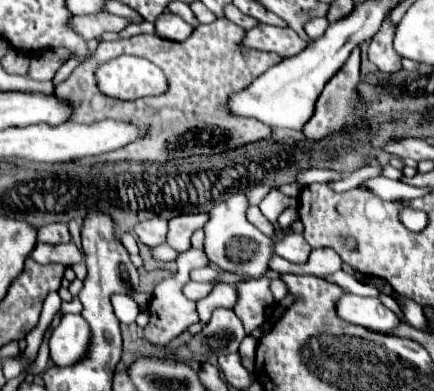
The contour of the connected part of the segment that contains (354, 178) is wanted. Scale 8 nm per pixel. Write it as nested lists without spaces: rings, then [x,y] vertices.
[[[378,163],[360,168],[352,173],[343,174],[343,178],[338,181],[333,181],[330,186],[337,193],[342,193],[357,187],[359,184],[369,178],[380,176],[382,172],[382,166]]]

